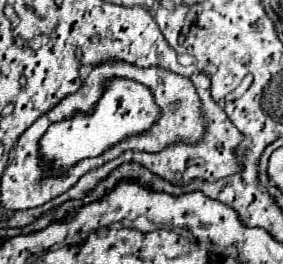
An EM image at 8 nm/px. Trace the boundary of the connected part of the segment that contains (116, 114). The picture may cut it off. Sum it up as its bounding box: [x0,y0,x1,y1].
[39,77,161,177]

